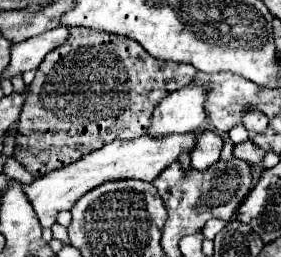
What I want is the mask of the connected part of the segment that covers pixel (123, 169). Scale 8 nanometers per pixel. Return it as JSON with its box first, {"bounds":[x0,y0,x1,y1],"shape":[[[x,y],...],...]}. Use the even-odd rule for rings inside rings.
{"bounds":[23,133,197,227],"shape":[[[185,133],[185,135],[169,135],[169,137],[151,137],[141,135],[131,141],[111,141],[103,145],[101,149],[81,157],[79,161],[51,171],[43,177],[39,177],[31,185],[23,185],[23,191],[27,199],[31,201],[39,221],[43,227],[51,227],[57,219],[57,213],[63,209],[71,209],[73,203],[87,193],[89,189],[95,189],[97,185],[113,179],[141,179],[141,181],[153,181],[159,177],[167,165],[175,163],[181,153],[191,153],[197,143],[197,133]]]}

